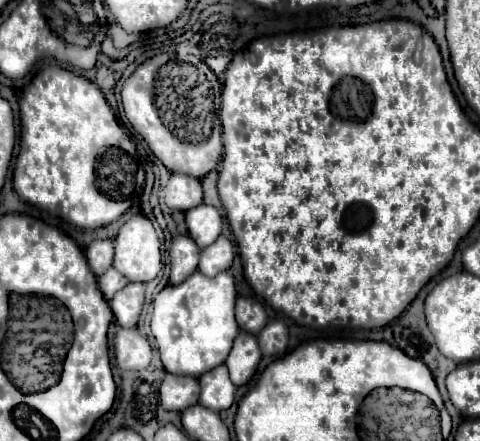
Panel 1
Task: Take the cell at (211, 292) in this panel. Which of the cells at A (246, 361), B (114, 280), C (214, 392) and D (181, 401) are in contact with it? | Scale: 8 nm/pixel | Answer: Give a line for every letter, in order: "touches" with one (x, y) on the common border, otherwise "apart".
A: touches (231, 346)
B: apart
C: touches (211, 369)
D: touches (190, 375)

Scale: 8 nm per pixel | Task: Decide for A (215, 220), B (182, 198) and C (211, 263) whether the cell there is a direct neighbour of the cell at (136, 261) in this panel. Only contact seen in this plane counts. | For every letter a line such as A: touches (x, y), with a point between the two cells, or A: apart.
A: apart
B: apart
C: apart

